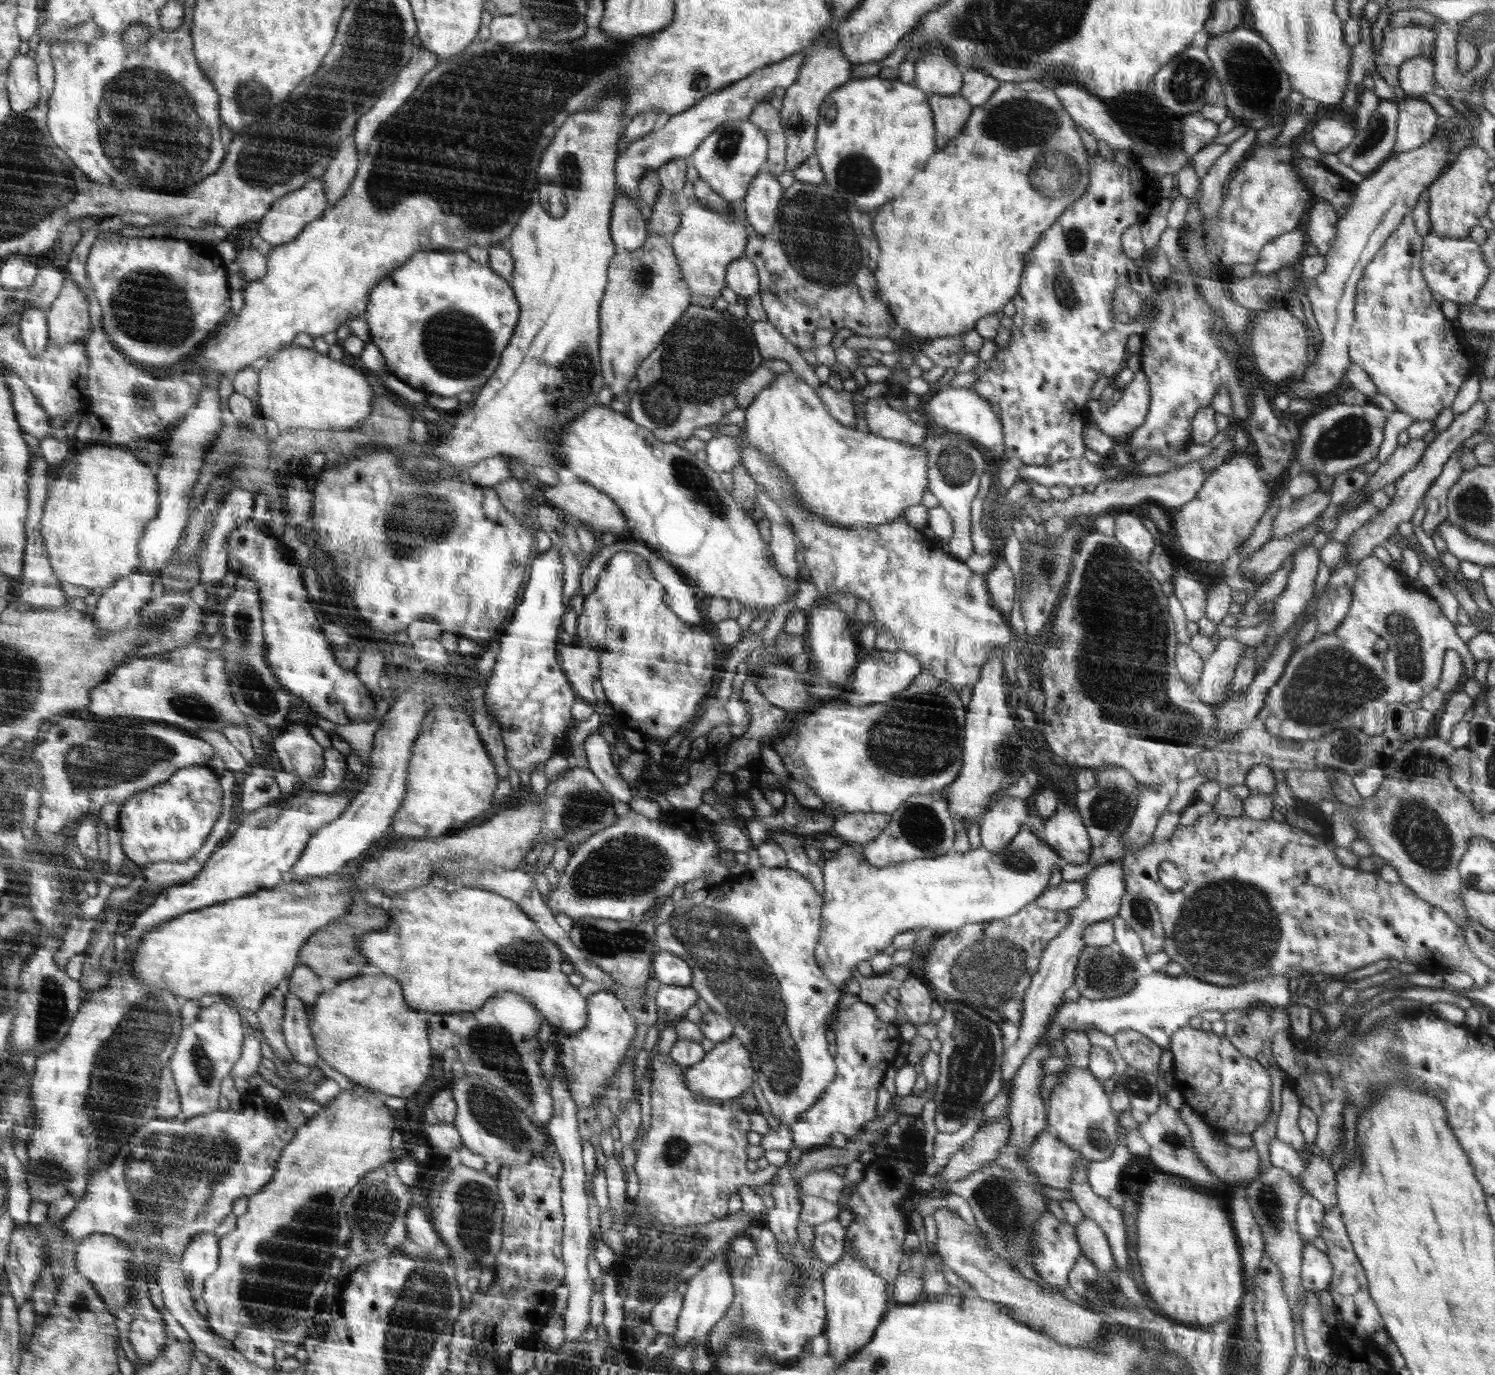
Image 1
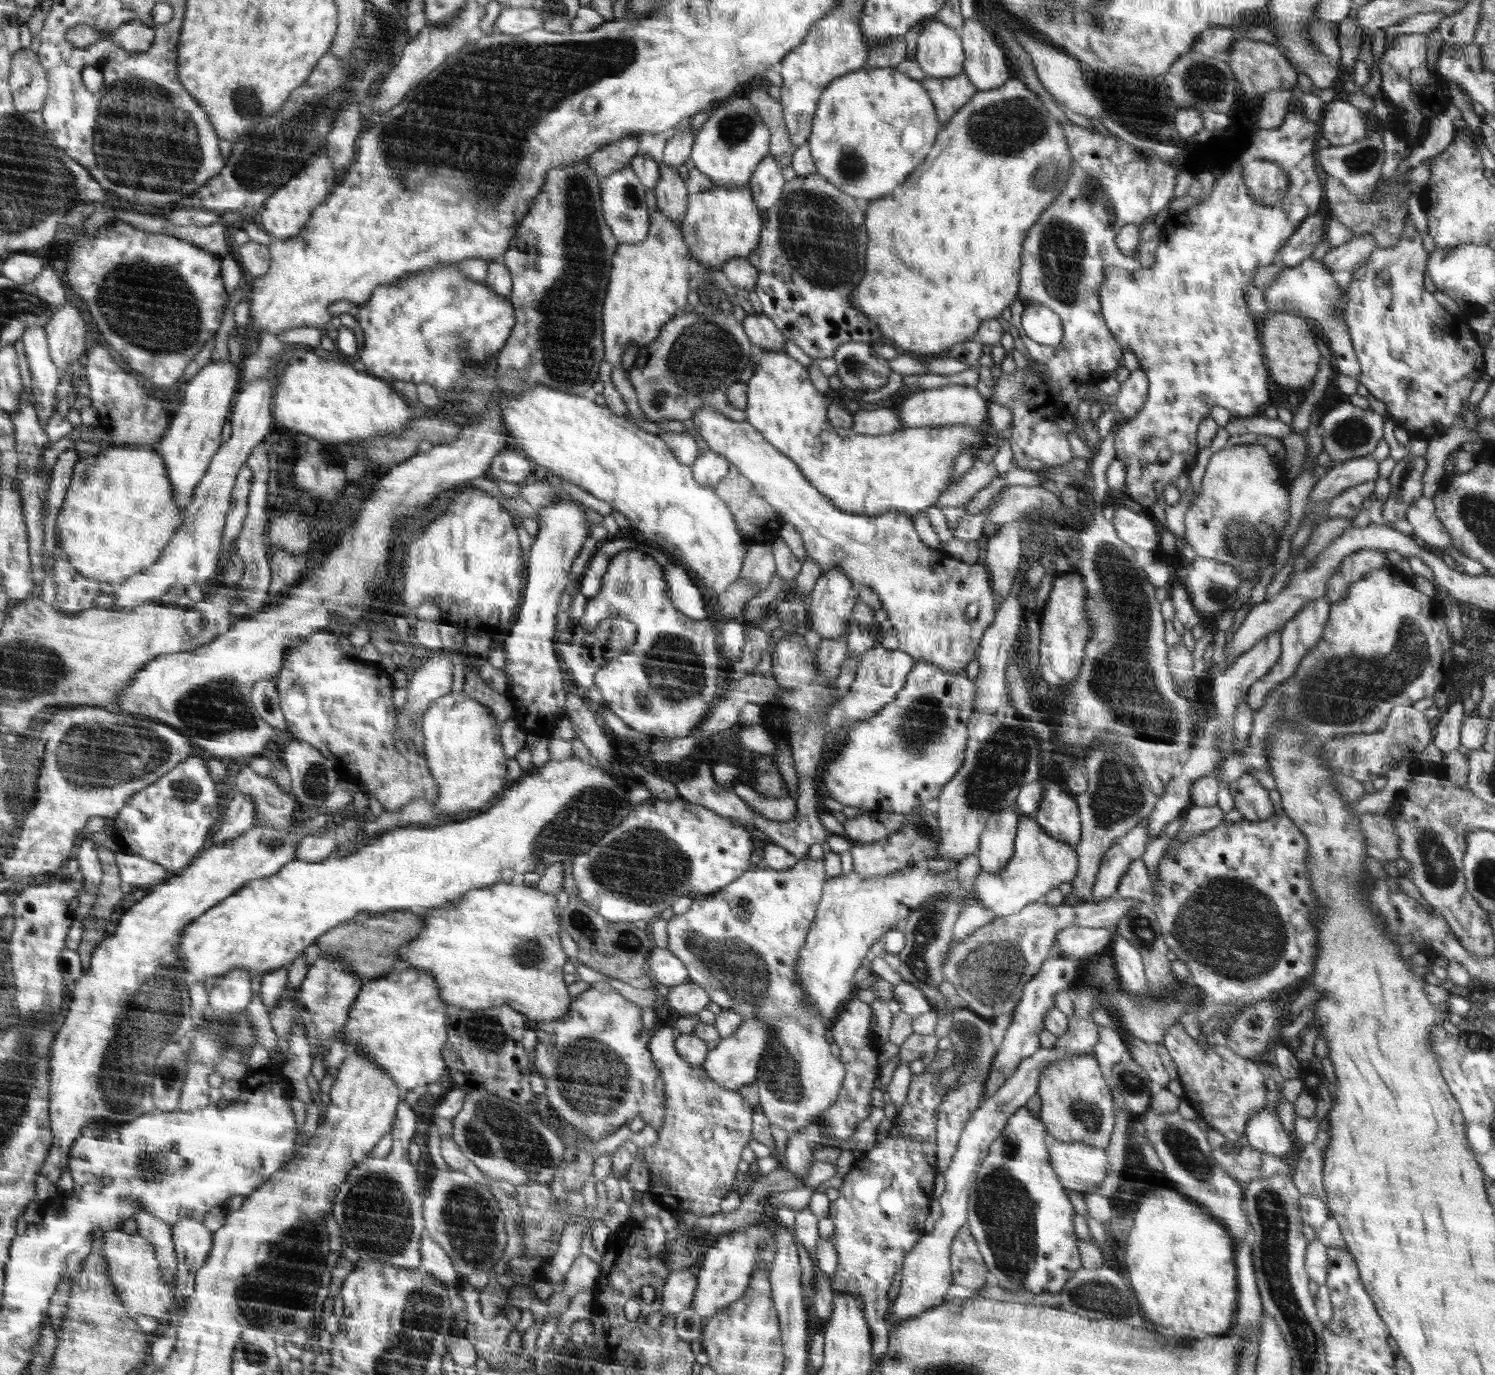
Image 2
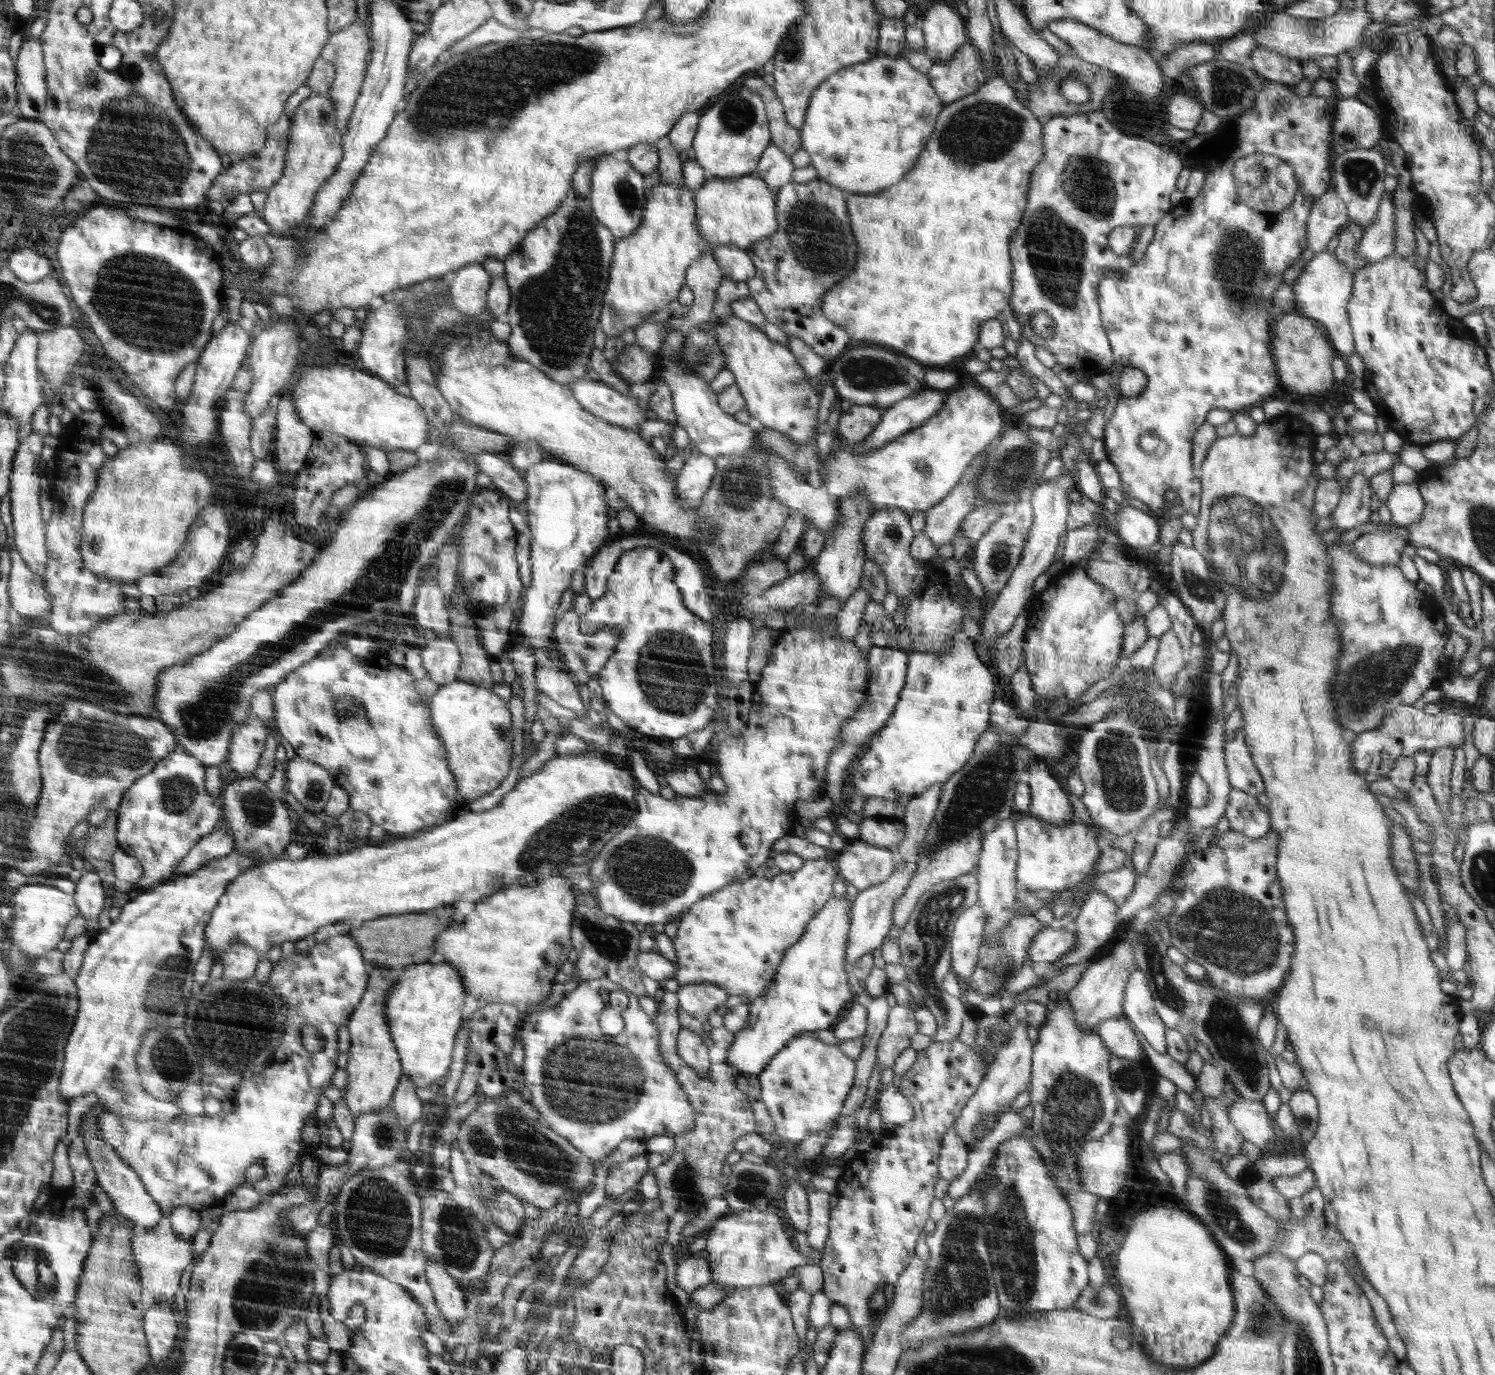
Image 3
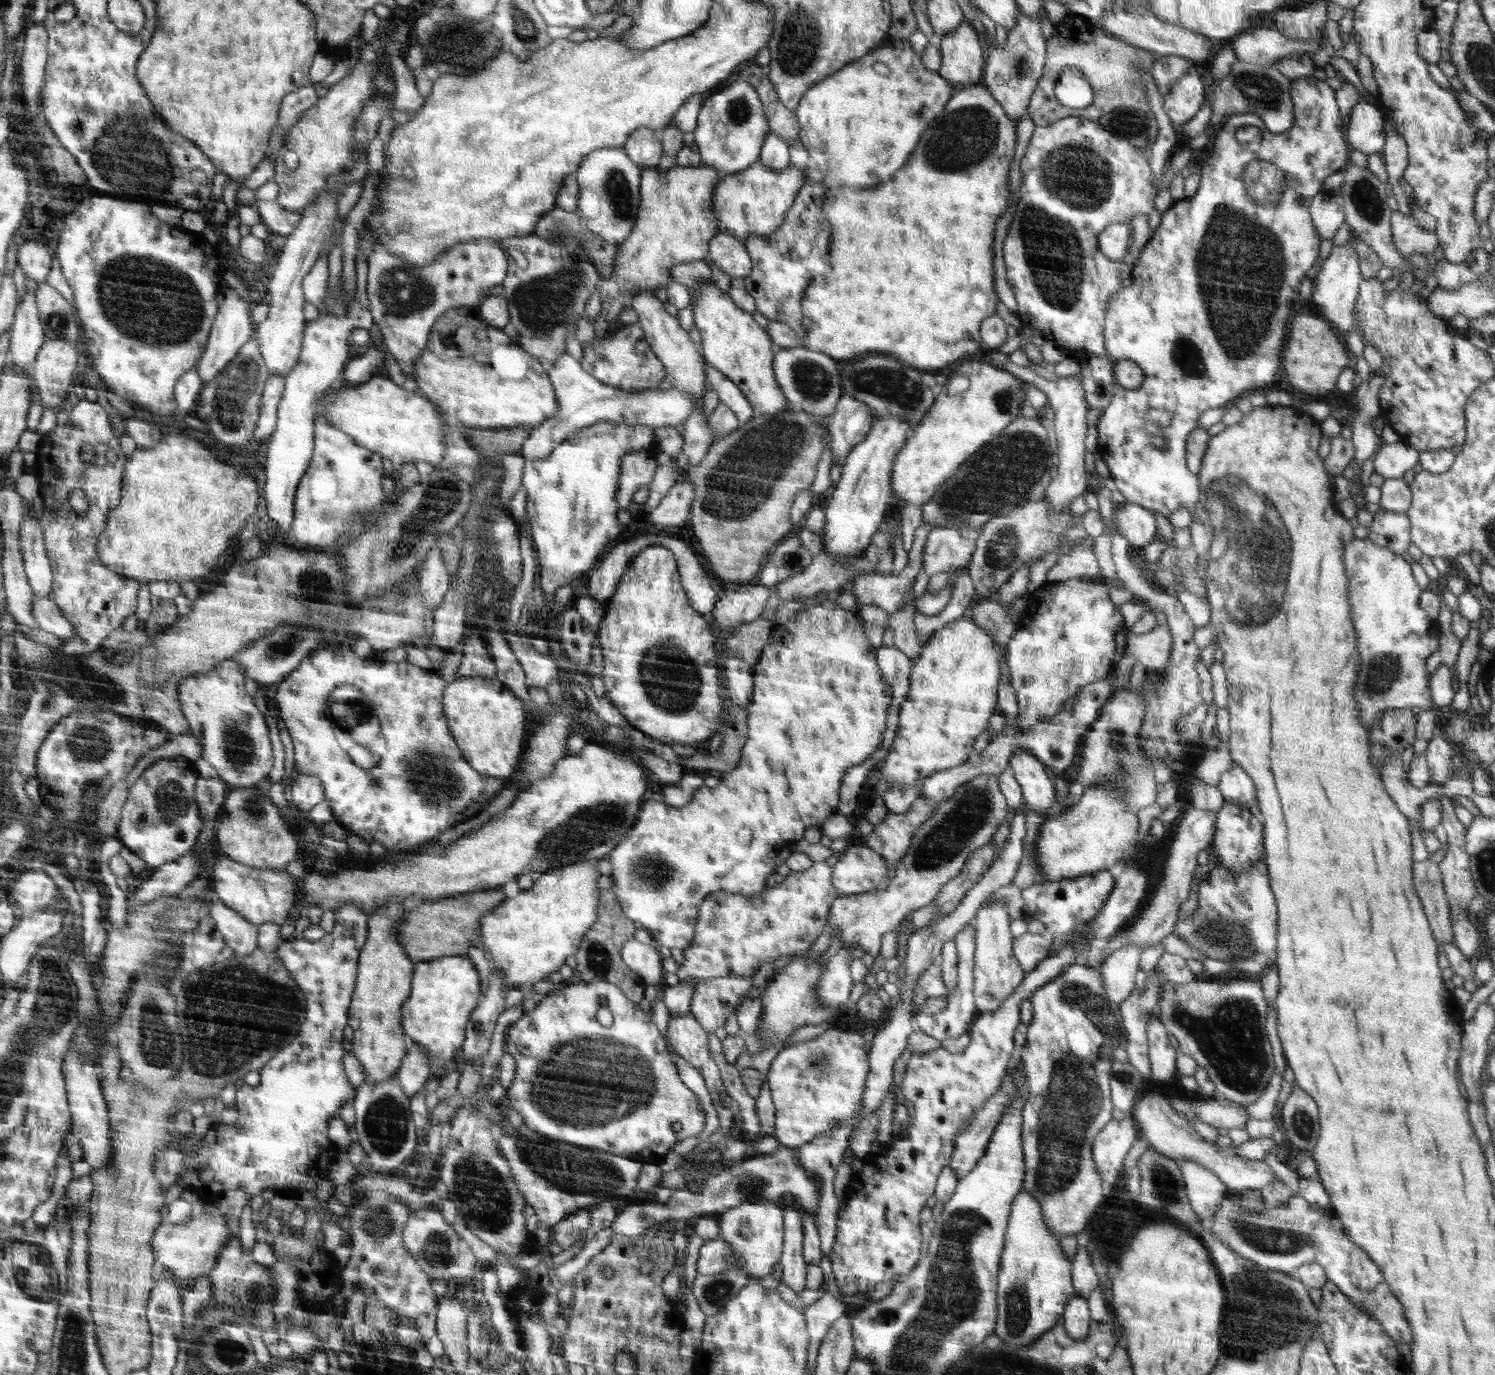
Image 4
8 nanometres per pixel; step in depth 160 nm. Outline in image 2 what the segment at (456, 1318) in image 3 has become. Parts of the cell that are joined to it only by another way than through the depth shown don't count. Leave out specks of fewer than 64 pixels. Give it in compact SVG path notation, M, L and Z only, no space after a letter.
M428 1232L423 1233L422 1252L424 1252L424 1264L419 1268L432 1274L436 1281L440 1281L440 1285L446 1288L456 1288L456 1272L452 1270L452 1262L448 1260L446 1252L442 1248L438 1248L438 1244L432 1241L432 1237Z

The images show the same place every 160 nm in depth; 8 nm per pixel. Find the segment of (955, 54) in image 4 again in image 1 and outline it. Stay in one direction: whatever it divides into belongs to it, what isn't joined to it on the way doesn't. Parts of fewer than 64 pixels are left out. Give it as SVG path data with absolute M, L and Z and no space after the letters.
M932 95L930 105L935 117L935 136L940 136L938 148L948 146L951 138L964 130L971 116L972 106L965 96Z

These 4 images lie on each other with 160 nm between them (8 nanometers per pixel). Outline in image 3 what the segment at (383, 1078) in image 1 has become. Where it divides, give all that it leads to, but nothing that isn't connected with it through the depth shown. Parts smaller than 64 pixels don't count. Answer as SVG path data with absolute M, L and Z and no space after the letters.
M433 960L398 972L387 999L387 1023L403 1063L403 1075L411 1076L417 1087L426 1088L448 1072L466 991L460 971L449 963Z

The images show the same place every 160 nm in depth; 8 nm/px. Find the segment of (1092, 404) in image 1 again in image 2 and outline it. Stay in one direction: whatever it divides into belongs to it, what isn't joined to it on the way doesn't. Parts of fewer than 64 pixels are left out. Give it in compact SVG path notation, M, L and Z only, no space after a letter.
M1140 369L1130 371L1128 378L1121 383L1113 398L1117 418L1120 421L1132 420L1144 408L1147 399L1149 380Z

